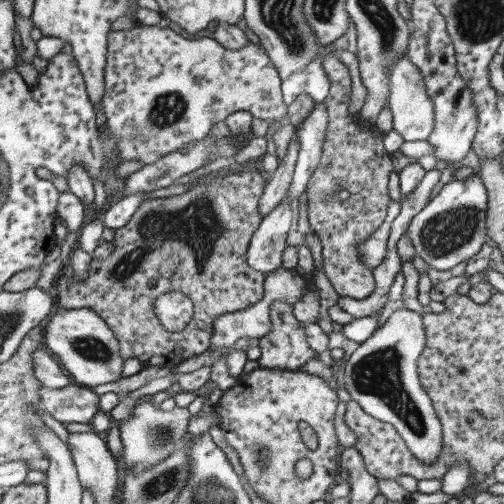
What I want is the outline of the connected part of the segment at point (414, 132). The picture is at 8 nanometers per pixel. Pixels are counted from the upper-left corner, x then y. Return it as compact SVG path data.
M404 54L392 64L392 70L388 70L388 74L390 82L388 106L392 111L393 129L400 133L406 142L426 140L434 128L434 103L426 93L422 71L410 62L408 54Z

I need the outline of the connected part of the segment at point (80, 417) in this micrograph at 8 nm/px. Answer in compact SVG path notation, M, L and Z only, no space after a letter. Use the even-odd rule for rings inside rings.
M79 384L66 388L40 388L40 407L62 424L90 424L98 412L100 395Z

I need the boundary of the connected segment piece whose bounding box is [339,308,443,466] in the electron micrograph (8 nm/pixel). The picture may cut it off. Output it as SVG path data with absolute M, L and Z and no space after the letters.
M399 309L343 363L341 385L362 410L390 424L422 464L434 464L442 452L442 428L432 399L420 383L418 360L426 349L423 318L413 310Z

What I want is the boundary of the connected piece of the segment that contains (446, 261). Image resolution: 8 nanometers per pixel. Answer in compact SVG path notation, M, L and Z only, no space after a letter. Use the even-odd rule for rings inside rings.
M474 174L463 180L444 184L441 191L412 218L406 233L415 254L436 270L450 270L460 262L478 254L484 246L488 218L488 193L482 179Z

